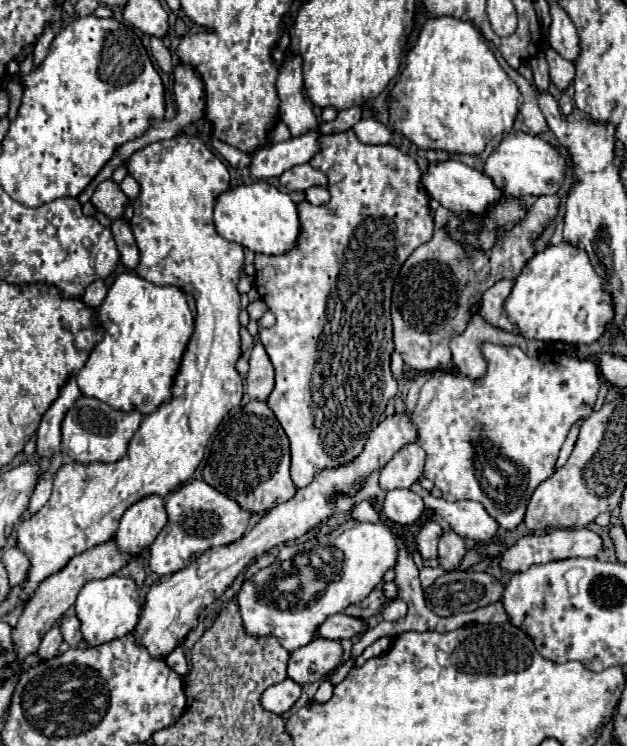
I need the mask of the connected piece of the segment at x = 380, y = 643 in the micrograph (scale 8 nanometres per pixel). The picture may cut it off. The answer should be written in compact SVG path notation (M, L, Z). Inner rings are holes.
M382 637L382 639L378 639L378 641L376 641L376 643L372 643L370 647L366 647L366 649L364 649L364 653L362 653L354 663L360 667L360 665L364 665L370 657L384 655L384 653L390 649L390 643L392 643L392 637Z

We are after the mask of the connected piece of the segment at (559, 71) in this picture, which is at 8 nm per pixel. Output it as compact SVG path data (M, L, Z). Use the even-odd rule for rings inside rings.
M548 49L546 51L546 61L548 61L548 67L550 67L550 79L552 83L564 91L568 85L572 85L572 79L574 79L574 65L566 59L562 59L556 51Z

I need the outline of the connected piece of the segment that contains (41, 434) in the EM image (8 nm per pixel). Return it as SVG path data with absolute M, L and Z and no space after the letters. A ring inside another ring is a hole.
M70 377L70 381L60 391L60 397L50 405L50 409L42 417L42 423L36 431L36 453L40 457L52 457L54 451L60 449L60 423L78 397L80 389L76 385L76 379Z

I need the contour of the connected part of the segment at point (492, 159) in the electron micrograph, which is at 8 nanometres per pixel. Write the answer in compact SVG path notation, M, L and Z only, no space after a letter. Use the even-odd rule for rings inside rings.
M512 131L502 139L498 149L488 157L484 173L506 195L520 199L526 195L540 197L540 195L556 193L566 177L566 167L568 161L562 157L562 153L556 147L552 147L548 141L544 141L540 135Z

